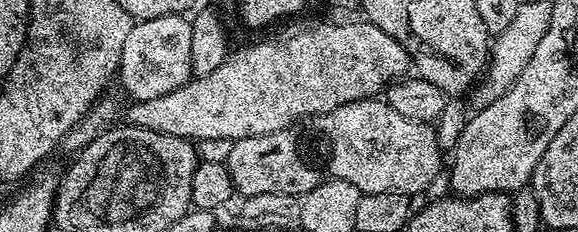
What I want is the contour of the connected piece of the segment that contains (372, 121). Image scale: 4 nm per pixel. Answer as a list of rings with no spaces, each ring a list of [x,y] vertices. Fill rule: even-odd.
[[[387,99],[346,102],[346,106],[315,117],[314,124],[328,139],[329,173],[350,182],[362,194],[402,194],[412,198],[415,192],[426,191],[440,172],[442,147],[437,129],[398,114]]]

